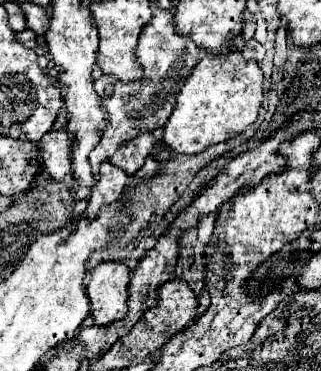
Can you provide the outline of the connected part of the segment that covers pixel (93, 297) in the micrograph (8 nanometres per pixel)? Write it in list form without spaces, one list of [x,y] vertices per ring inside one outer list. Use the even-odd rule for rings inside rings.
[[[100,261],[86,285],[96,325],[108,325],[126,315],[130,269],[120,261]]]

